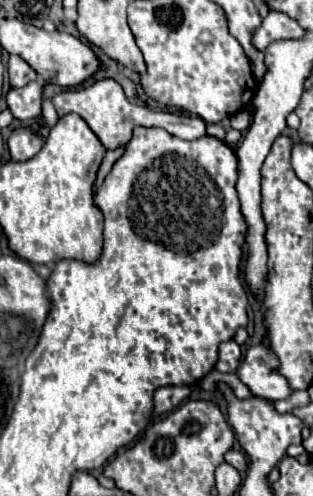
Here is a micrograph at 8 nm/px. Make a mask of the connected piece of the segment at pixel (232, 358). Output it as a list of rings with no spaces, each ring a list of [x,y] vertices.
[[[226,341],[226,343],[220,345],[220,357],[218,357],[216,369],[222,371],[222,373],[236,371],[238,365],[240,365],[240,357],[242,357],[242,351],[240,351],[238,343],[236,341]]]

